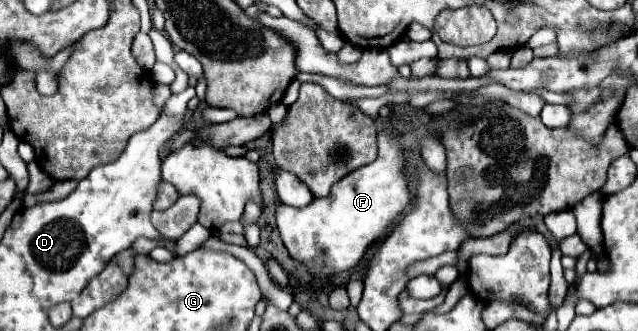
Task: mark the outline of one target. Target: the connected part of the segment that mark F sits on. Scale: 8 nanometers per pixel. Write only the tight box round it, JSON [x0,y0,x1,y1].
[275,131,409,279]

